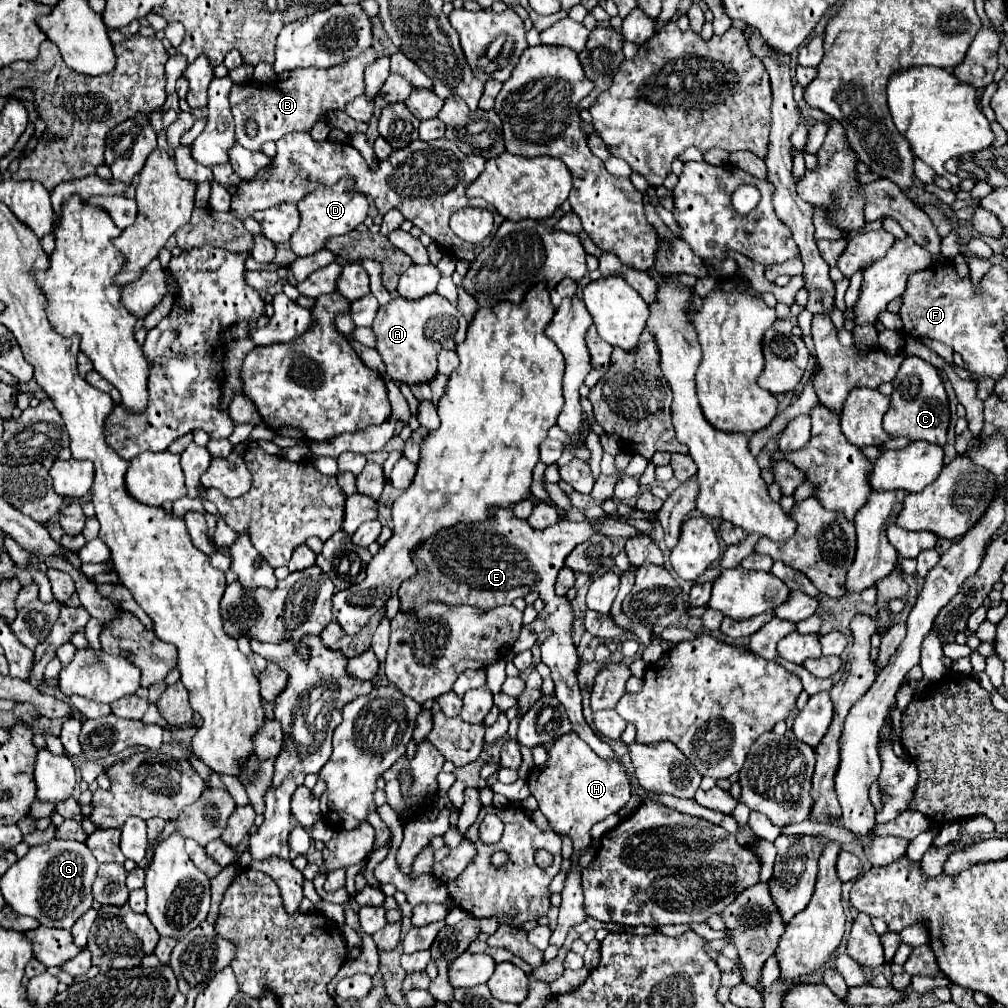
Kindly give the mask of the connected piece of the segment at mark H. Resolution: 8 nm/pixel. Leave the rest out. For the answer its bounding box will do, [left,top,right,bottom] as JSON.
[527,732,631,852]

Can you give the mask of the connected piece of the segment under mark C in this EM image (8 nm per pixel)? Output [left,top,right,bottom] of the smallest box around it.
[883,356,949,446]

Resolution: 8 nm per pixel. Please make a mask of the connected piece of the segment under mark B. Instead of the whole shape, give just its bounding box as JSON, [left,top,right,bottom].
[229,46,377,150]

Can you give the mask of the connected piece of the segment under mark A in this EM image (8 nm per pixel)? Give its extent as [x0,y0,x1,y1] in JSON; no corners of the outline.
[373,292,469,386]

